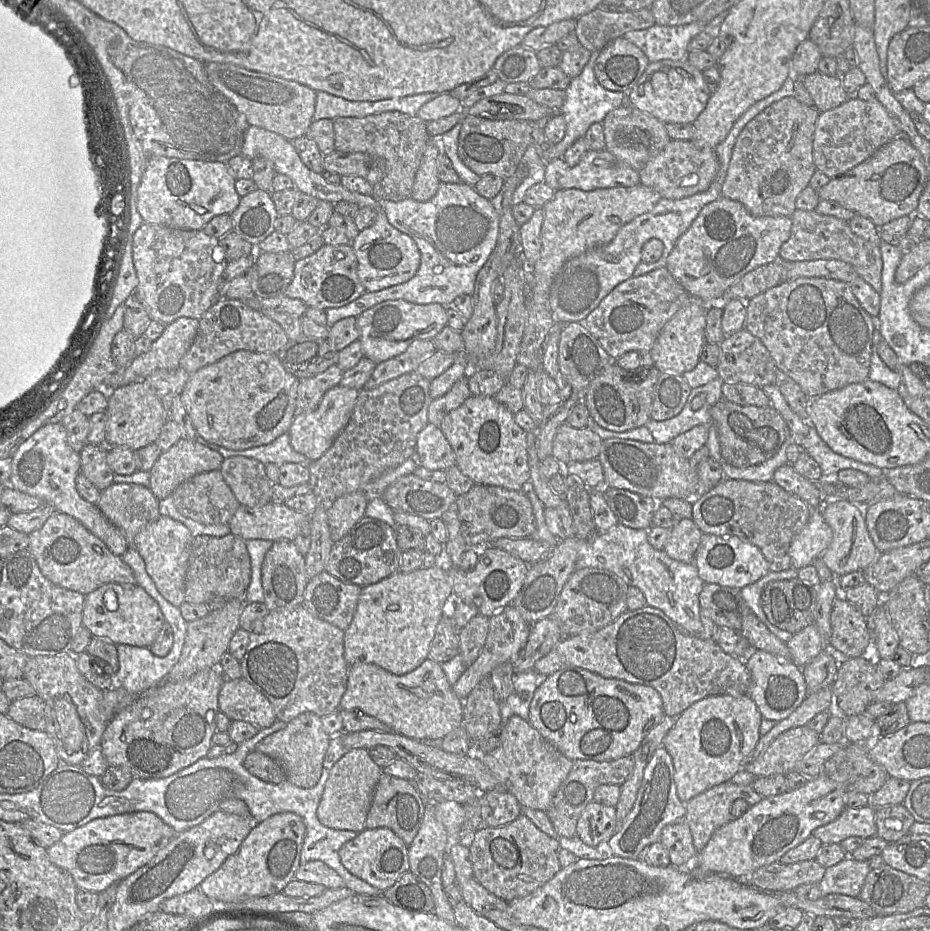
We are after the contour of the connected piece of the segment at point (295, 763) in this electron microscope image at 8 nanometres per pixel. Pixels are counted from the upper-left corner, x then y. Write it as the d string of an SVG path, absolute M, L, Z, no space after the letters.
M304 712L288 722L285 728L262 739L255 750L275 759L281 765L287 780L299 787L311 788L321 776L330 738L323 728L321 717L312 712Z

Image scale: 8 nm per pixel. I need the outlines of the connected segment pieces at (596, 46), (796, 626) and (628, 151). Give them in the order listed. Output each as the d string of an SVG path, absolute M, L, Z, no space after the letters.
M598 7L577 18L574 34L581 46L592 52L600 51L626 32L647 29L655 24L650 8L611 12Z
M798 578L769 582L761 594L761 607L771 624L794 635L814 624L816 587Z
M620 106L611 110L603 122L605 149L636 171L657 155L671 141L665 124L634 106Z

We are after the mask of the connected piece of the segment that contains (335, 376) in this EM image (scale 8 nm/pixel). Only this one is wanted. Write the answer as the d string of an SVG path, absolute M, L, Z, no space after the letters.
M332 365L323 373L307 379L301 379L296 399L295 416L314 411L324 394L340 384L343 371L338 365Z

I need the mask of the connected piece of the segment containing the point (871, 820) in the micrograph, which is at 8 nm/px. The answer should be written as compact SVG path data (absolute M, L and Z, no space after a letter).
M870 806L845 807L839 816L826 825L816 828L812 836L823 844L840 843L848 837L869 838L877 833L875 810Z

